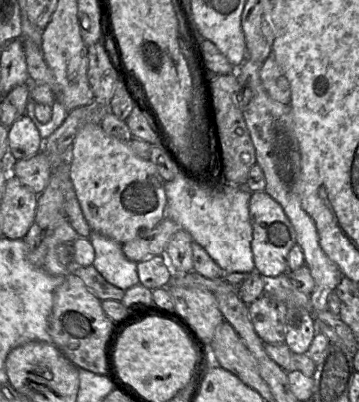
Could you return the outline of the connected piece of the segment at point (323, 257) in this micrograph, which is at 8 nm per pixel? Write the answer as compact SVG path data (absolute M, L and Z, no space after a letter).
M246 58L243 64L236 68L240 84L240 107L255 147L257 164L265 175L265 192L282 206L296 232L296 243L302 248L305 265L315 282L310 303L314 312L319 313L328 310L328 297L342 280L343 274L321 248L316 225L301 205L298 194L301 155L293 129L291 108L289 104L273 100L267 93L260 79L261 64Z

